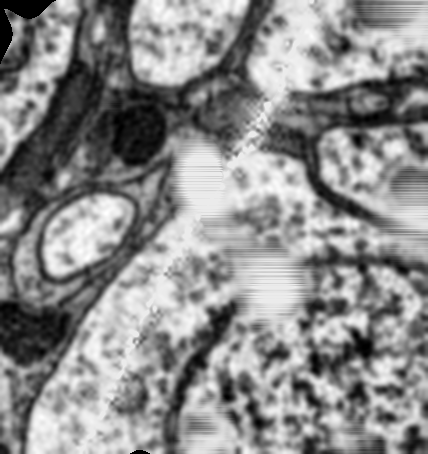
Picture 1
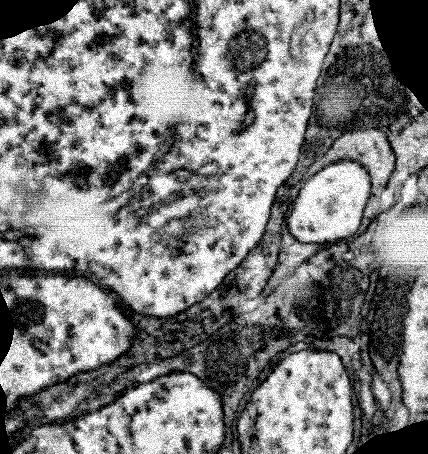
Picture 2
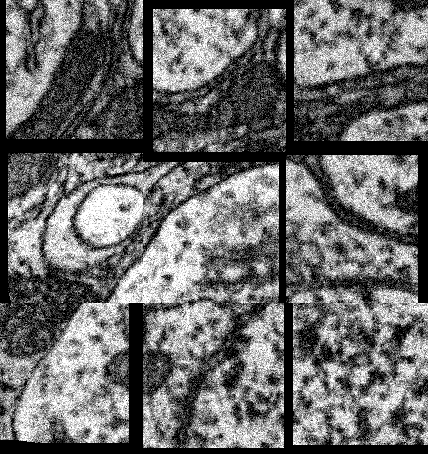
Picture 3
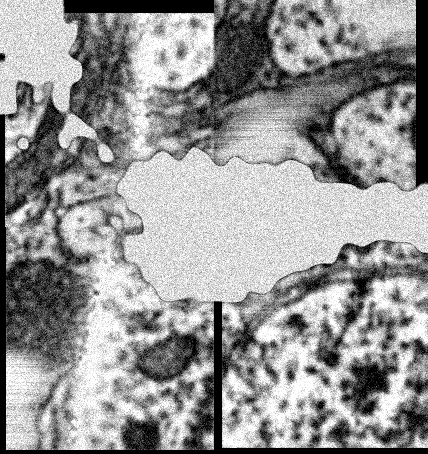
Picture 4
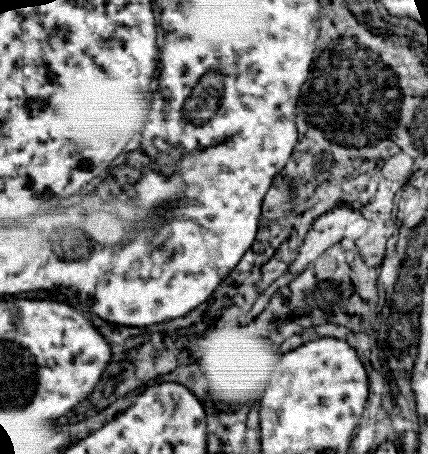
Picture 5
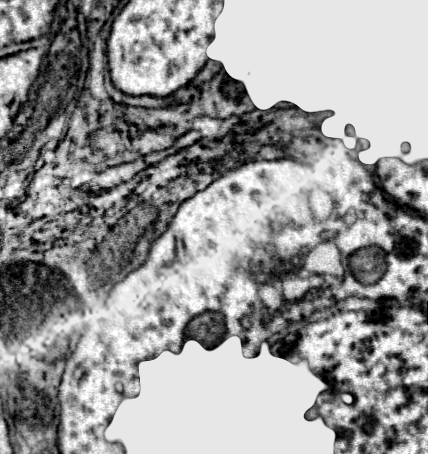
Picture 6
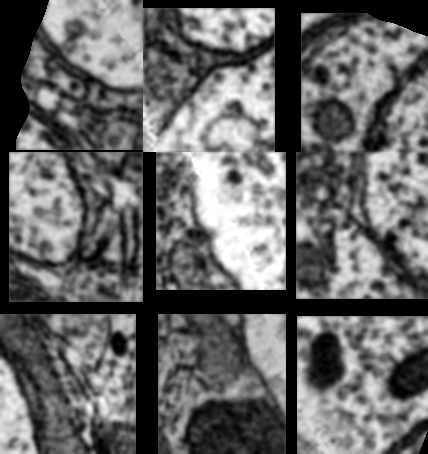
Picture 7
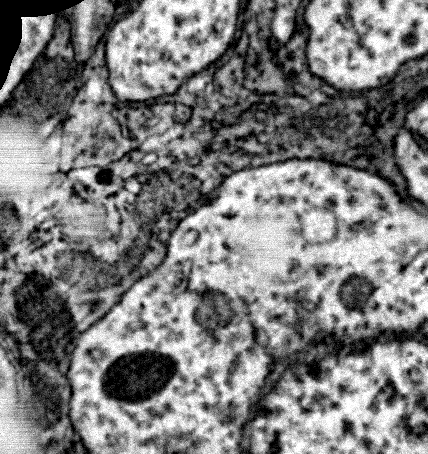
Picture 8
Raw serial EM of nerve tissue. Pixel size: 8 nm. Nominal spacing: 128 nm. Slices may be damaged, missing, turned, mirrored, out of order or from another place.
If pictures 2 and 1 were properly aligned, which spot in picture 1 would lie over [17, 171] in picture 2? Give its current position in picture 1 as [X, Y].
[391, 329]

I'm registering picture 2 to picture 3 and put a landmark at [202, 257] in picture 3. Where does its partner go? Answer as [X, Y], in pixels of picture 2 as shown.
[213, 206]

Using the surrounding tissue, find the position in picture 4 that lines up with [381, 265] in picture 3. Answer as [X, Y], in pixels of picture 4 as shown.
[400, 248]

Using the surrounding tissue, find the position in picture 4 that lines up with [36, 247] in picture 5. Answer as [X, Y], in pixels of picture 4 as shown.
[397, 250]

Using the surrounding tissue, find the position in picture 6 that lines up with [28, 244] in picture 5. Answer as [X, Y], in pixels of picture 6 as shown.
[402, 266]

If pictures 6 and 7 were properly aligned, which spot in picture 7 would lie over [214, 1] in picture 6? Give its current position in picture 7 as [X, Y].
[25, 132]

